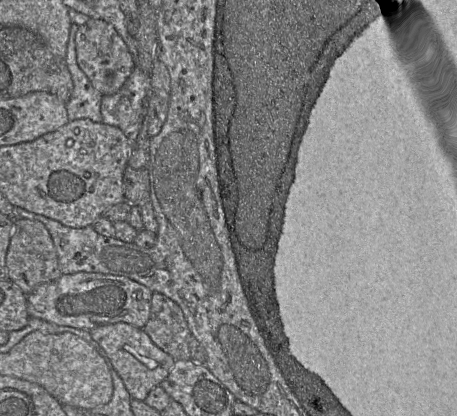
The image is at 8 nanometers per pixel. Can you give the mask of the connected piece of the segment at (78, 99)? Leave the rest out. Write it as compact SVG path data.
M71 24L66 52L66 63L74 84L72 95L66 103L68 119L71 121L86 118L94 122L102 122L101 100L103 94L93 87L77 63L75 36L79 26Z

